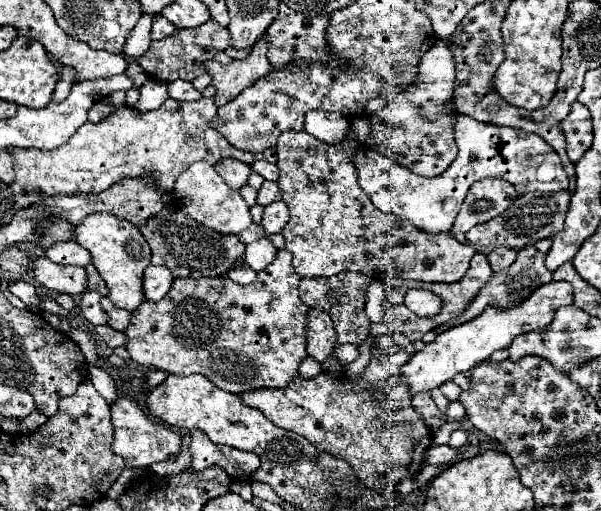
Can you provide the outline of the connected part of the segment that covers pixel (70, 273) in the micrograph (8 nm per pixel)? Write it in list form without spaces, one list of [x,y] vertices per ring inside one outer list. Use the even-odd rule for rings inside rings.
[[[39,256],[33,262],[33,274],[39,284],[61,294],[81,294],[85,290],[85,268],[53,264],[47,256]]]

